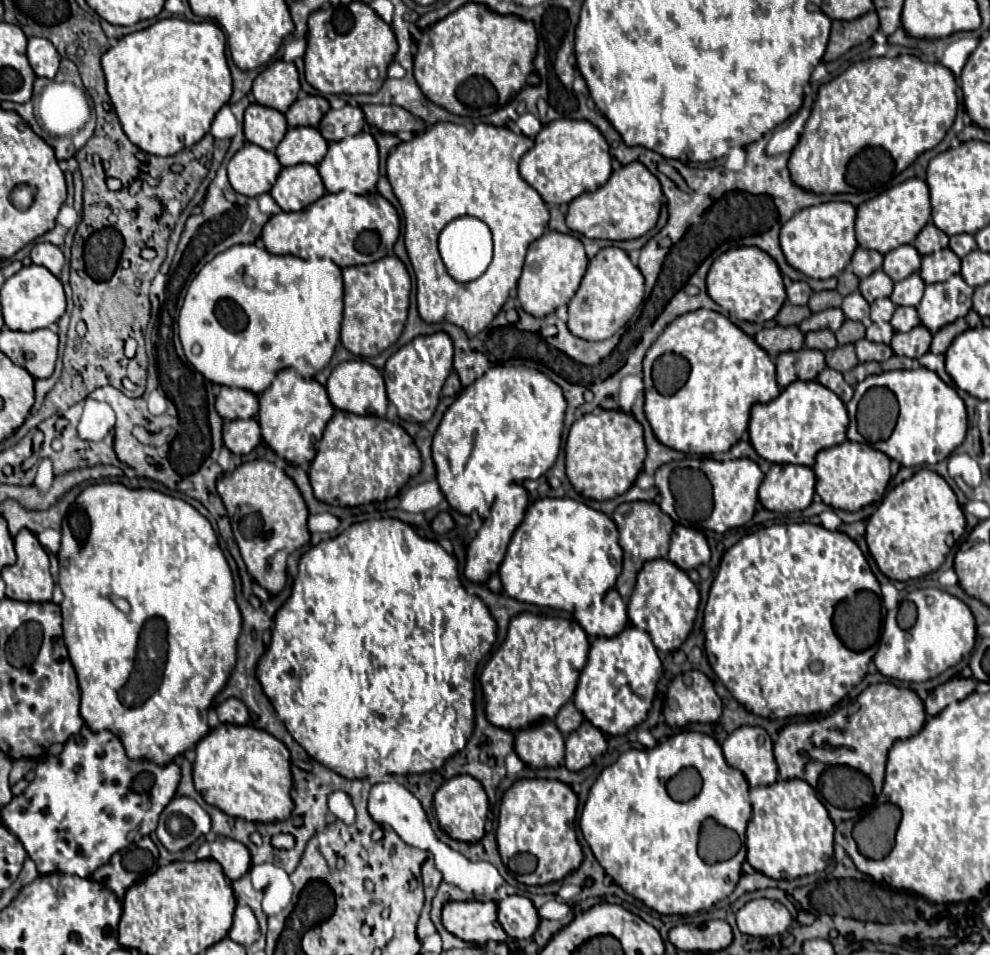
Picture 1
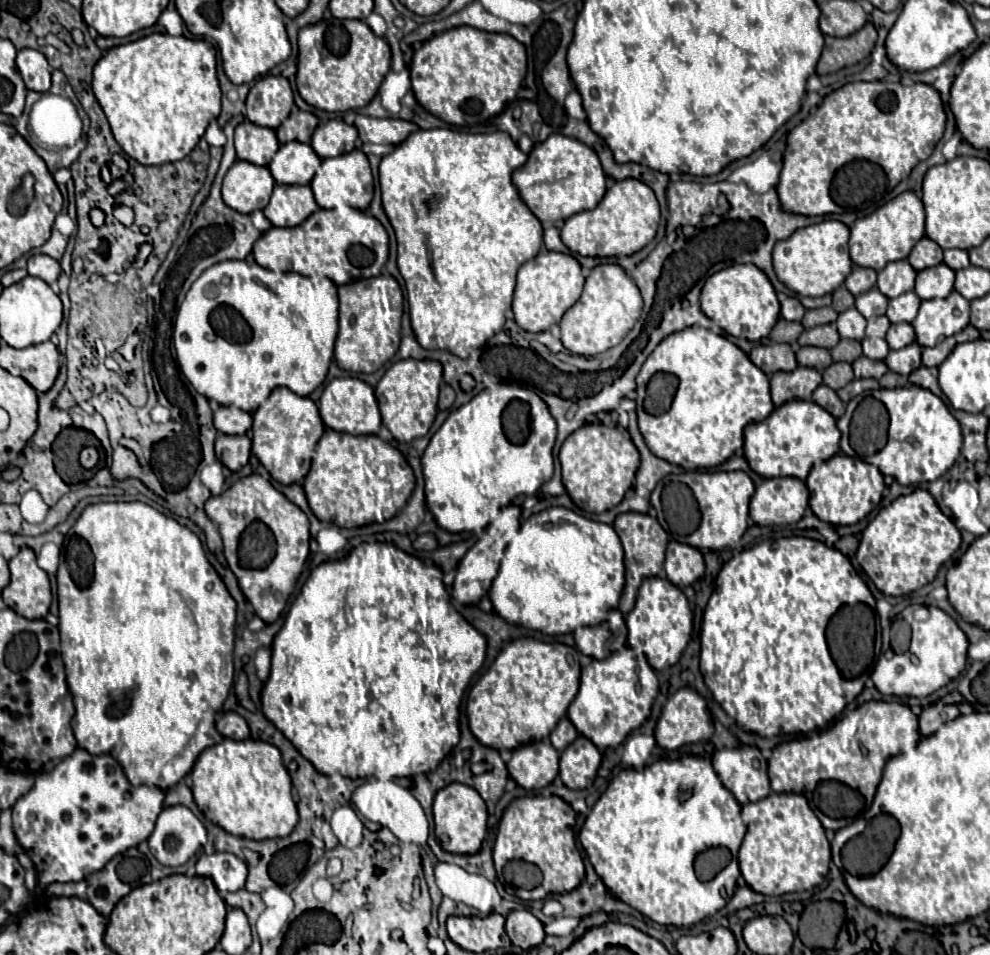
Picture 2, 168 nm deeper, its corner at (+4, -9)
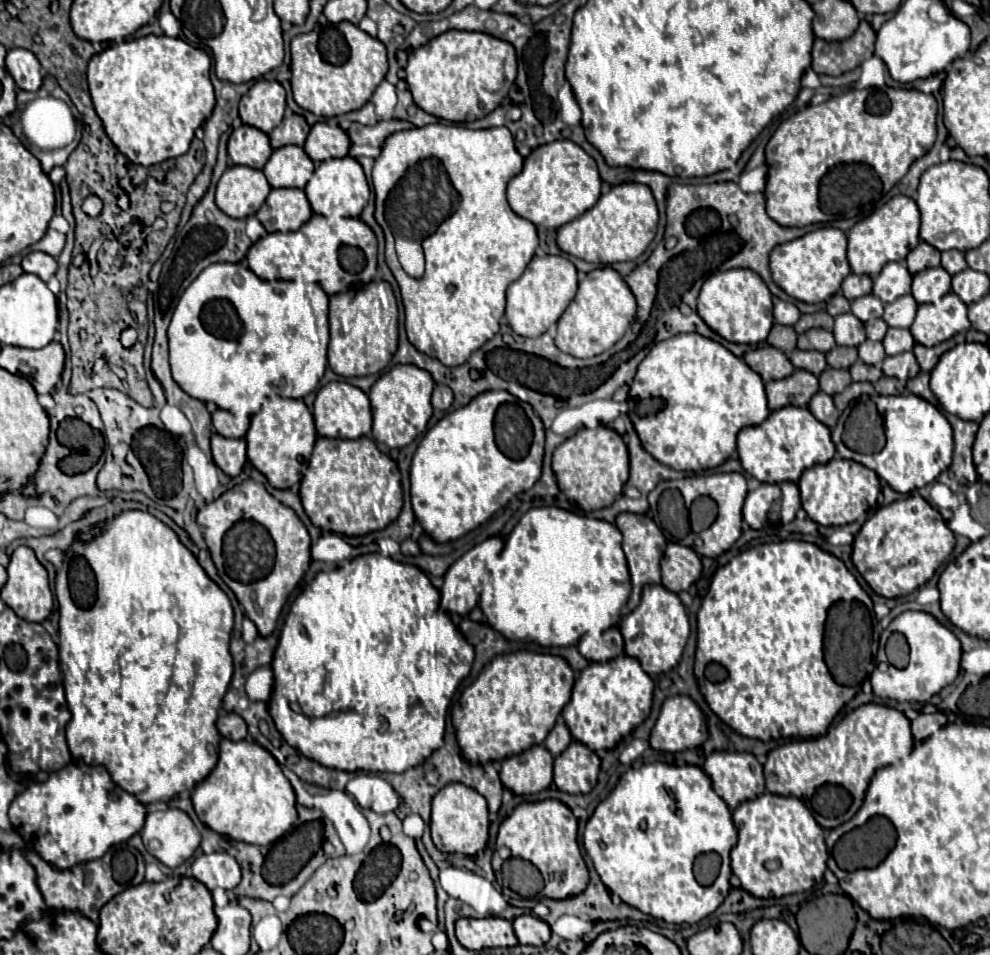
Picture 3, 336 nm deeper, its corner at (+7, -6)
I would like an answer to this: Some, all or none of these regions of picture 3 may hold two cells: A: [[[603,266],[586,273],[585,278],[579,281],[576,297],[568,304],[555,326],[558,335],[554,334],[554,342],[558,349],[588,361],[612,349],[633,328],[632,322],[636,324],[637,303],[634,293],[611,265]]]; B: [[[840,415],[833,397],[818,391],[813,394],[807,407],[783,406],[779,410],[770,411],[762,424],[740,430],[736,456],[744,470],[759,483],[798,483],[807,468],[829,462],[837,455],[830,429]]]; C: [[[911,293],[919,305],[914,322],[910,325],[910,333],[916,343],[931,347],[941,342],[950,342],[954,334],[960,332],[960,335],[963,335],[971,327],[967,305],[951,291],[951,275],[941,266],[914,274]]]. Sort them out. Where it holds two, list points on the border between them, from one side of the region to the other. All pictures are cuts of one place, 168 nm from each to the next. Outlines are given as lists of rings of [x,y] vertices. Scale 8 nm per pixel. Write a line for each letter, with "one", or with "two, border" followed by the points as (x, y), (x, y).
A: one
B: two, border (807, 406), (818, 419), (829, 429)
C: two, border (951, 291), (934, 302), (918, 304)

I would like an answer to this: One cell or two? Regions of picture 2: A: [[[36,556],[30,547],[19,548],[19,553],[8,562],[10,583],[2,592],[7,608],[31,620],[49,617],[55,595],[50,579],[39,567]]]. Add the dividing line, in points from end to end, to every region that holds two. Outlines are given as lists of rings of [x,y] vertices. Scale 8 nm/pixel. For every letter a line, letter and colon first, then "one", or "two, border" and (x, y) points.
A: one

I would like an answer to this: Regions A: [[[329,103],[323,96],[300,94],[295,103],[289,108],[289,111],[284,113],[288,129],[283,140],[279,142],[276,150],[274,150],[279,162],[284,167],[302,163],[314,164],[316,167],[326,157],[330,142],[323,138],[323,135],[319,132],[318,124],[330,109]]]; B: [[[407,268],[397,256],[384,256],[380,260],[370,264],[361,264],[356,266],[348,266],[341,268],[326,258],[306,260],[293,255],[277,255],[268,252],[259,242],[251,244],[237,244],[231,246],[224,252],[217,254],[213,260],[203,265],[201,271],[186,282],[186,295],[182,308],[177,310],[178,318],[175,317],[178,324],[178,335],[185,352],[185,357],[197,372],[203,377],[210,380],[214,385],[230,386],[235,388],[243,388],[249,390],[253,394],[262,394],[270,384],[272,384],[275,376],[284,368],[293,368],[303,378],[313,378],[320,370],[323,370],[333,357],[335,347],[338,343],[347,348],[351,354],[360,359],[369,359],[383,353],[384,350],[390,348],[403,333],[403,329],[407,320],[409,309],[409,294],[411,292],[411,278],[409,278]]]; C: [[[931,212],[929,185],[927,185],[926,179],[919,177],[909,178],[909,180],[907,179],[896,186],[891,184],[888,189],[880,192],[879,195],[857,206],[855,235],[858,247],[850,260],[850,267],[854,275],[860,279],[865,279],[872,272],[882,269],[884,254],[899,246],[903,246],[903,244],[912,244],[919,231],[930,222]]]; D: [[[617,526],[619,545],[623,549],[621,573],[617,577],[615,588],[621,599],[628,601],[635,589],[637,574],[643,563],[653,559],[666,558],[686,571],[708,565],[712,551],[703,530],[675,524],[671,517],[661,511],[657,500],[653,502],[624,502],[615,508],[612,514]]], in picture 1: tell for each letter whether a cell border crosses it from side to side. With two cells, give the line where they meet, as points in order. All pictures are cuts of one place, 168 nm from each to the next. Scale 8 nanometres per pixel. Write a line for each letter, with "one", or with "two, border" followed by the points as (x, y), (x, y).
A: two, border (288, 127), (300, 125), (317, 127)
B: two, border (342, 268), (343, 311), (339, 329), (340, 342)
C: two, border (858, 247), (874, 249), (883, 255)
D: two, border (675, 524), (669, 537), (668, 558)

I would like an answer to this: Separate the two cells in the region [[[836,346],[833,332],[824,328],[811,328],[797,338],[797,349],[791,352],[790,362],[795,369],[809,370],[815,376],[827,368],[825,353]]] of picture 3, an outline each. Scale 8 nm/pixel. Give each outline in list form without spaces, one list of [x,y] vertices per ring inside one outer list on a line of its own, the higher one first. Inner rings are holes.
[[[811,328],[797,338],[797,349],[799,350],[818,350],[827,353],[836,346],[833,332],[824,328]]]
[[[794,349],[789,357],[795,369],[809,370],[815,376],[827,368],[826,355],[823,352],[818,352],[818,350]]]

